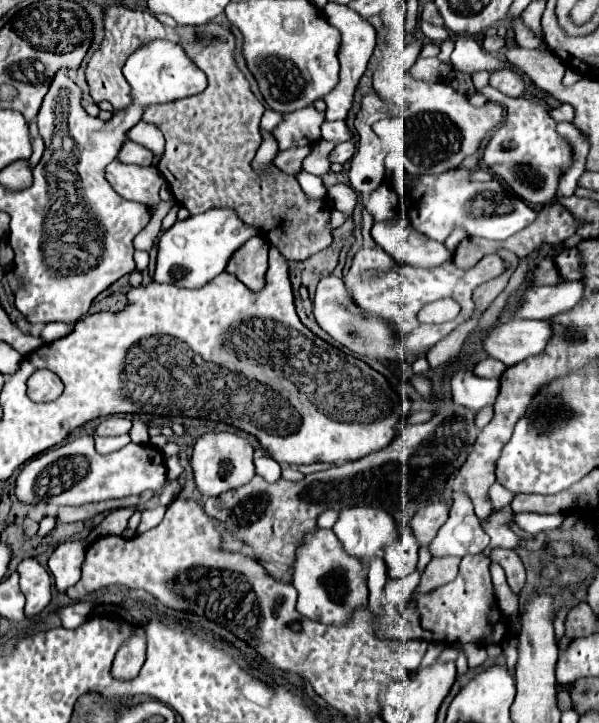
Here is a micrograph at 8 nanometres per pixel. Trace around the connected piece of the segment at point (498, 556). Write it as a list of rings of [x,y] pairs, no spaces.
[[[494,548],[490,552],[490,560],[492,562],[498,562],[506,576],[508,576],[508,584],[512,588],[514,594],[520,594],[524,584],[526,584],[526,570],[518,558],[518,554],[514,550],[504,550],[504,548]]]

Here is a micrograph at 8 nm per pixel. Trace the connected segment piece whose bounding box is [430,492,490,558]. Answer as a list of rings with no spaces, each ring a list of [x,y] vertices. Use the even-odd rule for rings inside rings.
[[[454,492],[454,502],[450,508],[448,520],[438,530],[436,538],[430,544],[430,554],[434,556],[466,556],[482,554],[490,538],[480,528],[470,498],[462,492]]]

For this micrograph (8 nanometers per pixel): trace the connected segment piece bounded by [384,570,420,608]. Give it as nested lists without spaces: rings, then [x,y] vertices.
[[[418,570],[414,574],[410,574],[408,578],[404,578],[404,580],[396,580],[396,582],[388,580],[388,584],[384,588],[386,602],[396,606],[396,608],[402,608],[406,602],[410,602],[412,592],[418,586],[418,582],[420,582],[420,572]]]

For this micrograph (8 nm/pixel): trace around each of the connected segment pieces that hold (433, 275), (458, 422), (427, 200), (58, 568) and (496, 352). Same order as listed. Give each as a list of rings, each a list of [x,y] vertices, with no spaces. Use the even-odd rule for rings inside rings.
[[[376,246],[376,248],[358,250],[358,254],[354,256],[350,272],[344,276],[344,282],[346,282],[354,302],[358,302],[360,308],[370,310],[372,314],[380,314],[382,318],[386,318],[390,322],[392,330],[396,330],[400,334],[400,340],[406,346],[406,350],[412,356],[420,356],[420,354],[426,354],[442,338],[446,338],[458,324],[462,324],[464,320],[468,320],[472,316],[472,312],[474,312],[474,302],[472,302],[474,288],[496,278],[502,272],[504,272],[504,260],[496,254],[484,256],[474,268],[468,268],[468,270],[456,268],[452,260],[448,260],[442,266],[436,266],[432,270],[424,270],[424,268],[398,264],[382,248]],[[366,270],[376,270],[378,274],[372,280],[364,280],[362,272],[366,272]],[[440,298],[456,300],[460,304],[460,314],[454,320],[444,322],[444,324],[420,324],[416,320],[418,310],[424,304],[440,300]]]
[[[440,398],[434,416],[428,422],[406,426],[402,434],[398,434],[390,446],[378,450],[378,454],[332,466],[326,472],[308,474],[302,482],[280,478],[278,482],[268,484],[262,476],[254,476],[236,490],[208,498],[208,516],[222,522],[236,540],[250,546],[250,558],[262,564],[272,578],[290,584],[298,544],[306,532],[318,528],[316,520],[324,510],[372,506],[396,514],[406,496],[408,502],[420,504],[436,494],[448,494],[448,476],[462,468],[476,442],[478,428],[474,416],[476,414],[466,410],[466,406]]]
[[[454,168],[446,174],[418,176],[418,182],[410,190],[410,196],[414,204],[408,212],[408,218],[414,230],[440,243],[444,243],[456,228],[462,228],[468,236],[506,240],[512,234],[526,228],[536,218],[536,212],[516,194],[506,192],[498,180],[472,180],[472,170],[468,168]]]
[[[72,540],[60,544],[48,560],[48,568],[54,576],[54,586],[58,592],[66,592],[80,580],[80,568],[84,562],[87,546],[84,540]]]
[[[508,320],[492,326],[480,340],[488,356],[514,366],[528,356],[540,354],[550,340],[550,324],[546,320]]]

